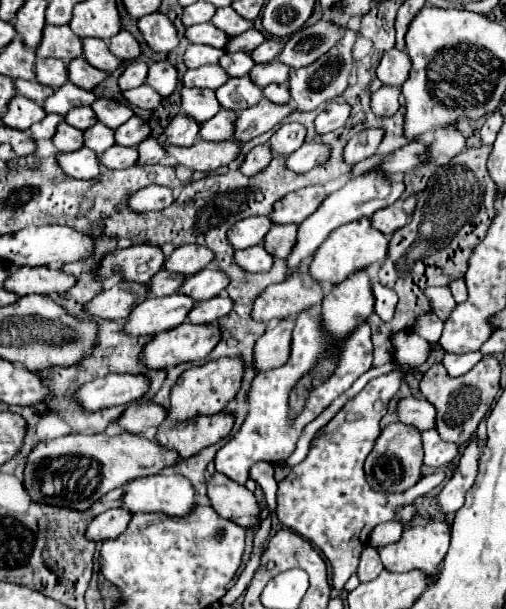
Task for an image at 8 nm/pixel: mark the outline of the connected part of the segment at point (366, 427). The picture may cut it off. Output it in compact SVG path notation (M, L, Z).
M399 364L397 370L369 380L369 384L355 398L351 398L325 428L321 428L307 458L293 466L289 476L279 482L277 518L329 558L333 566L333 588L339 592L349 576L357 572L359 554L367 546L371 530L381 522L395 522L397 508L433 492L447 478L445 470L441 468L435 474L421 478L413 488L401 494L379 494L371 490L365 480L363 462L381 432L379 422L387 414L389 400L397 394L403 378L409 372L413 370L407 368L407 364Z

